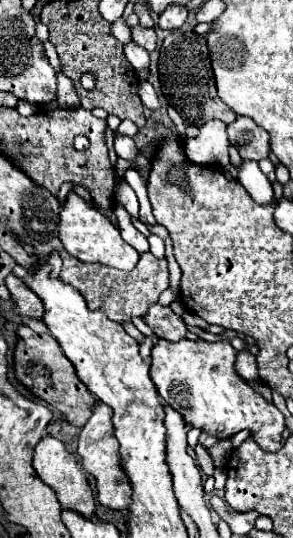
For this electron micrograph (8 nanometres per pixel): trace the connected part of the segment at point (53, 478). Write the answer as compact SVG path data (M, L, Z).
M46 436L44 440L38 442L36 452L34 452L34 470L36 470L36 474L40 476L40 480L44 484L54 488L56 498L62 504L62 508L80 512L80 516L84 516L84 518L94 516L96 500L94 500L94 494L92 494L92 488L90 488L80 464L76 462L76 458L70 452L66 452L66 448L60 440L56 440L52 436Z

